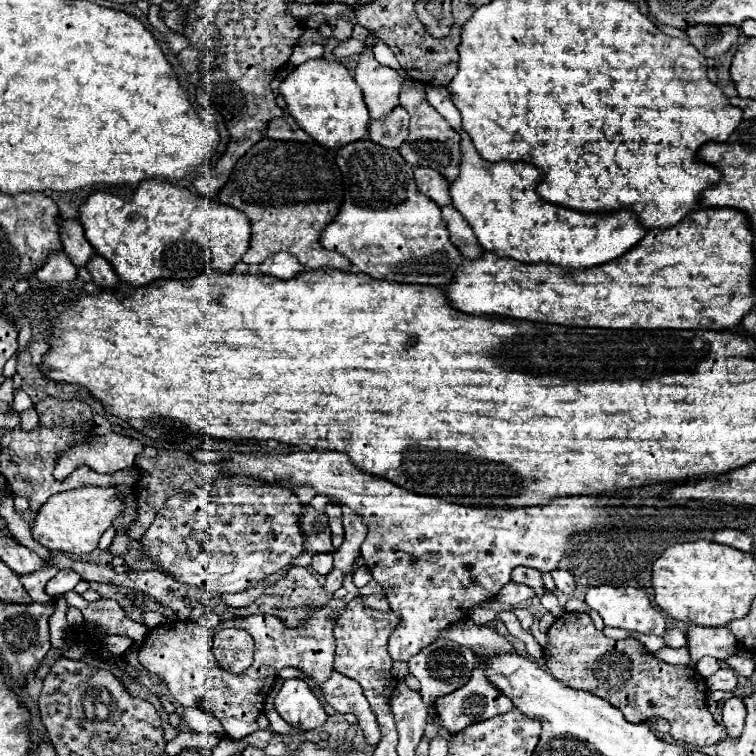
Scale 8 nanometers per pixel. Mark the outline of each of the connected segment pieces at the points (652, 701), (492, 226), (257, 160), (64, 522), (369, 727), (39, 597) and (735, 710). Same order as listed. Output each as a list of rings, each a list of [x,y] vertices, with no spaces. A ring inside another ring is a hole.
[[[564,613],[562,617],[558,617],[548,629],[548,639],[550,643],[544,649],[544,661],[550,675],[572,689],[592,691],[594,695],[608,701],[612,707],[620,709],[628,721],[640,723],[652,717],[664,717],[672,725],[670,735],[676,741],[694,747],[714,745],[724,737],[724,727],[718,725],[712,713],[706,709],[706,681],[694,669],[686,665],[670,665],[656,659],[636,637],[626,637],[622,641],[608,639],[606,635],[602,635],[602,631],[594,627],[592,619],[586,613]]]
[[[464,131],[460,135],[464,157],[460,175],[450,185],[450,197],[484,251],[522,263],[552,263],[564,269],[586,269],[618,259],[646,235],[646,229],[640,227],[638,219],[628,211],[588,215],[540,199],[534,191],[542,179],[536,167],[522,161],[490,163],[478,155]]]
[[[264,137],[244,157],[240,157],[230,175],[230,181],[220,191],[218,201],[224,205],[230,205],[234,209],[240,209],[250,219],[252,237],[250,237],[250,247],[244,253],[242,261],[250,263],[250,265],[252,263],[258,265],[266,257],[286,251],[286,253],[294,255],[298,259],[298,263],[304,265],[306,271],[314,271],[314,269],[348,271],[352,263],[346,257],[338,255],[336,251],[328,251],[320,245],[320,233],[334,221],[334,215],[340,211],[342,201],[344,201],[344,183],[342,183],[342,179],[336,179],[336,177],[342,177],[342,175],[340,175],[336,161],[332,159],[332,153],[316,143],[274,141],[274,139]]]
[[[80,487],[72,491],[62,491],[52,495],[42,509],[38,511],[36,523],[32,527],[32,535],[38,543],[48,547],[50,551],[66,551],[84,555],[90,553],[102,533],[112,525],[112,521],[124,511],[124,501],[120,499],[120,491],[116,487]]]
[[[332,671],[330,679],[322,687],[324,687],[326,701],[338,713],[354,713],[358,717],[358,727],[364,731],[366,743],[378,745],[380,729],[368,701],[362,695],[362,687],[354,679],[348,679],[338,671]]]
[[[48,567],[48,569],[44,569],[44,571],[36,571],[36,573],[24,575],[24,577],[20,577],[20,579],[22,579],[22,585],[26,587],[28,595],[30,595],[36,603],[52,603],[52,599],[48,599],[48,593],[46,593],[46,583],[48,583],[48,579],[52,579],[56,573],[58,573],[58,569]]]
[[[730,697],[724,701],[722,707],[722,721],[726,727],[726,735],[736,739],[744,727],[744,717],[746,717],[746,707],[740,697]]]

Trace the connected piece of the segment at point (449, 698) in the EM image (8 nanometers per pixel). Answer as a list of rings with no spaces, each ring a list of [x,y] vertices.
[[[478,663],[478,667],[472,671],[470,681],[464,687],[456,689],[454,693],[440,697],[434,703],[434,709],[440,717],[442,727],[446,727],[450,733],[456,733],[456,731],[462,731],[464,727],[468,727],[472,723],[486,721],[486,719],[492,719],[496,715],[508,713],[514,707],[512,707],[512,701],[506,695],[500,695],[500,691],[496,691],[496,687],[492,687],[492,683],[488,683],[488,679],[484,679],[484,663]]]

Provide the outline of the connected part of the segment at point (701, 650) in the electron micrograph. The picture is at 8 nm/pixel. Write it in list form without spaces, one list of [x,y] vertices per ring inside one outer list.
[[[690,625],[688,627],[688,651],[691,658],[690,667],[693,662],[699,661],[704,656],[716,657],[718,661],[724,661],[736,653],[736,639],[730,633],[728,627],[700,627],[700,625]]]

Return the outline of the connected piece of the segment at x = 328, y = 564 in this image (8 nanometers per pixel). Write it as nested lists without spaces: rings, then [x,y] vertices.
[[[316,553],[312,557],[312,569],[320,575],[328,575],[332,571],[332,553]]]

